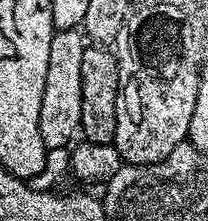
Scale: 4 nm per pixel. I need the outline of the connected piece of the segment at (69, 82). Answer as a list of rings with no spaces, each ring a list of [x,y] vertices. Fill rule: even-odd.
[[[79,29],[56,30],[50,40],[50,64],[46,64],[46,88],[42,92],[42,116],[38,116],[38,132],[42,132],[42,140],[44,141],[44,145],[49,151],[52,152],[62,149],[68,141],[72,142],[73,139],[77,137],[76,133],[73,131],[73,127],[76,126],[78,121],[82,120],[82,52],[84,51],[85,45],[85,35],[81,33]]]

